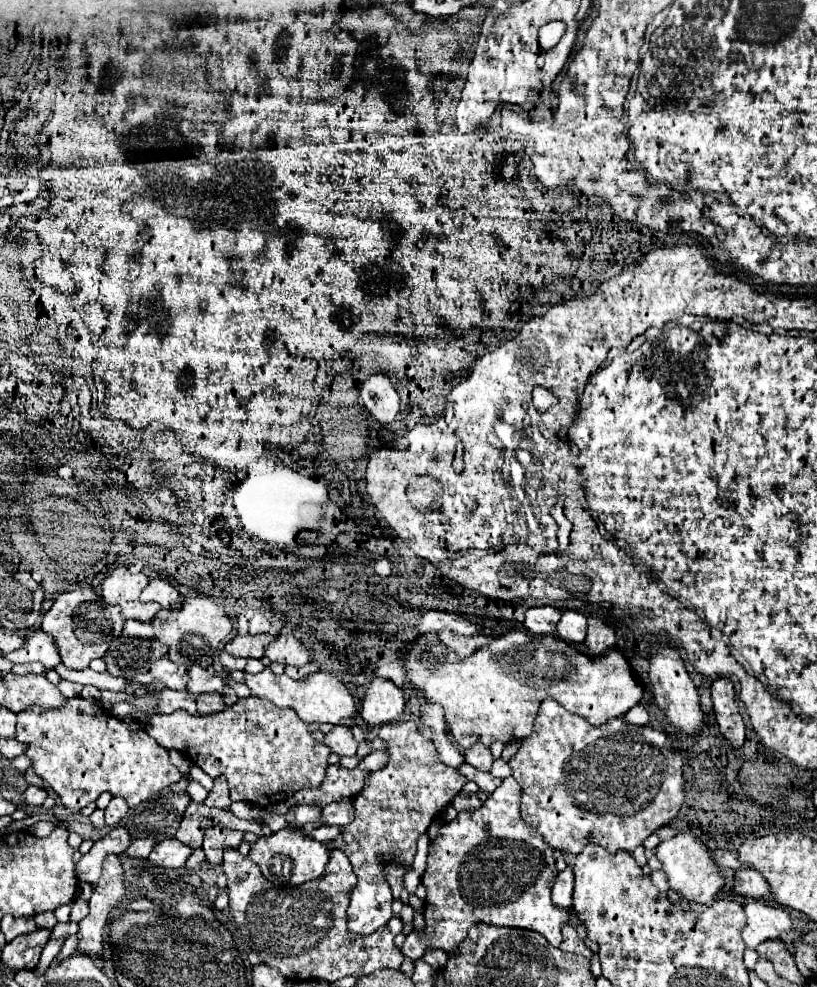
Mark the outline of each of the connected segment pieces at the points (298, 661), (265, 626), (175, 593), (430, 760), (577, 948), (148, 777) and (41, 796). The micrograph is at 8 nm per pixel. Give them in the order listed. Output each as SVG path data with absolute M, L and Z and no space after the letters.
M281 634L275 642L271 642L265 650L265 656L271 662L281 662L289 666L305 666L313 660L313 652L305 648L295 636Z
M261 614L254 616L249 621L249 634L258 635L266 633L270 630L271 623L267 618Z
M159 578L149 582L149 586L141 592L141 600L157 602L161 608L171 608L171 610L179 610L179 606L183 606L183 596L179 594L179 590L167 580Z
M387 722L379 728L379 738L387 742L387 752L391 754L389 764L367 776L365 788L355 796L355 820L343 826L341 834L327 844L329 848L345 852L357 876L353 904L349 904L347 910L347 924L355 934L371 934L393 916L393 894L385 880L379 854L389 854L401 866L411 866L417 852L417 838L427 832L435 816L439 816L467 784L465 776L441 762L435 744L421 736L415 722Z
M565 926L563 928L563 942L561 942L561 946L559 946L563 952L569 952L569 954L581 954L581 956L585 956L587 960L591 958L591 950L585 946L585 942L579 938L579 934L575 932L575 928L573 926Z
M71 698L63 708L43 710L39 706L17 714L17 740L27 744L27 756L35 772L59 796L59 802L77 814L101 792L121 796L131 808L181 780L169 762L169 750L159 746L147 732L131 732L125 722L107 714L97 702Z
M29 786L23 796L25 796L25 802L27 804L41 806L45 802L45 798L47 798L47 790L45 788L39 788L39 786Z

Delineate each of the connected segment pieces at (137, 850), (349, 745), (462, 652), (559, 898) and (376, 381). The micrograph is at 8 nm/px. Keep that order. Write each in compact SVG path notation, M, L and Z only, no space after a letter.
M139 838L139 840L133 840L131 842L131 846L127 848L127 856L129 858L147 858L149 854L151 854L151 850L153 850L153 846L155 846L157 842L153 840L153 838Z
M333 726L333 730L329 734L325 734L323 742L331 748L331 752L335 752L339 756L355 756L357 754L357 742L355 742L351 730L345 726Z
M443 630L439 634L440 642L443 642L447 648L455 650L459 656L469 656L477 650L477 644L475 644L475 638L469 638L469 636L459 636L451 630Z
M565 868L563 872L559 872L555 886L553 886L553 904L569 908L571 906L571 894L573 894L573 870Z
M385 374L369 376L361 386L361 398L371 416L381 424L393 422L399 414L399 396Z

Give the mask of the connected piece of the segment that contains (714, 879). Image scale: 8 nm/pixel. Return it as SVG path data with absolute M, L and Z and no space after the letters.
M681 832L665 842L661 842L657 846L657 858L663 864L663 870L669 876L669 886L677 892L681 892L687 900L695 900L701 904L711 904L715 894L721 890L721 886L725 884L723 878L723 870L719 868L719 864L715 864L715 860L709 854L709 848L693 834L689 832Z

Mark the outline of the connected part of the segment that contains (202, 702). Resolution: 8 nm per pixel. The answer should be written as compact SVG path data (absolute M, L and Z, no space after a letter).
M201 694L197 698L197 712L199 714L213 714L213 712L219 712L225 708L225 702L223 702L223 696L221 694Z

